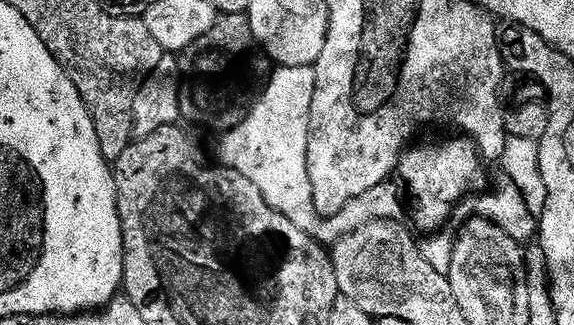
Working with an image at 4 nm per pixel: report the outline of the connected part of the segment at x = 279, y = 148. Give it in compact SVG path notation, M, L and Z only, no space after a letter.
M281 65L273 68L248 117L242 124L223 134L220 157L227 168L238 171L238 175L246 175L246 179L250 179L250 183L262 191L262 199L266 199L274 211L286 215L294 227L306 231L321 245L331 247L347 233L366 223L403 218L406 201L401 186L392 185L391 180L386 180L357 201L350 202L348 208L338 215L320 216L314 207L314 191L308 170L308 140L315 86L316 71L311 65Z

